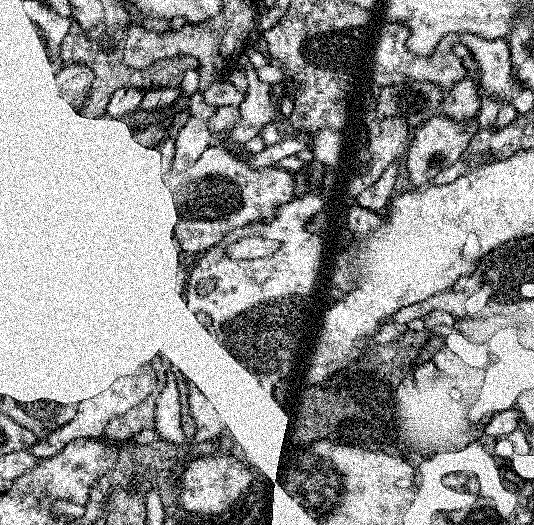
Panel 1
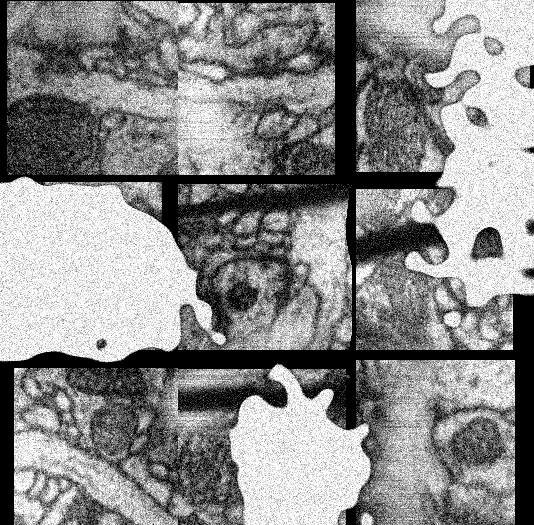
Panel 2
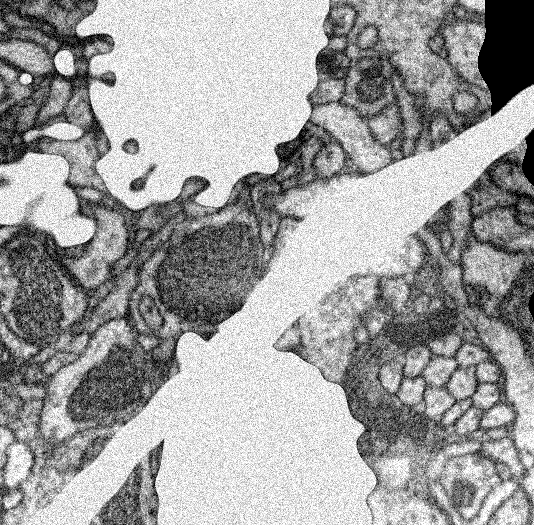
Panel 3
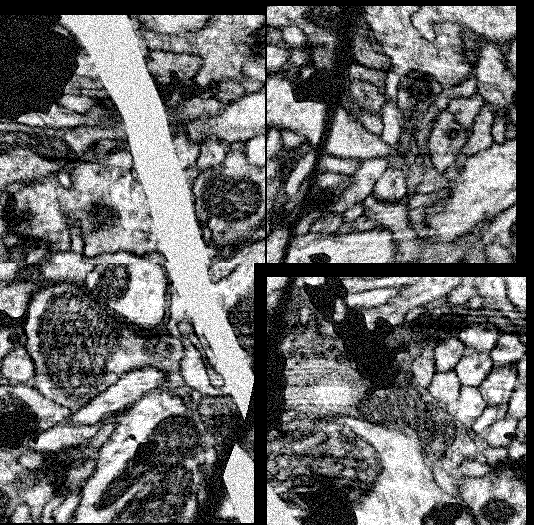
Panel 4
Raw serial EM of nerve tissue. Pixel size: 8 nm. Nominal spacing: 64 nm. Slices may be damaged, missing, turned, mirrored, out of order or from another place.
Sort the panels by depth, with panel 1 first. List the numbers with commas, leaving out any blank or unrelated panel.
1, 4, 2, 3

